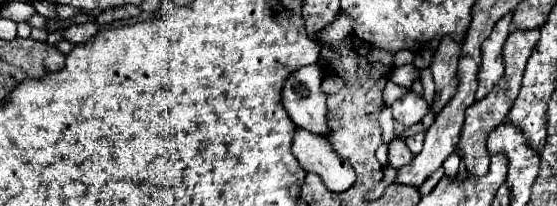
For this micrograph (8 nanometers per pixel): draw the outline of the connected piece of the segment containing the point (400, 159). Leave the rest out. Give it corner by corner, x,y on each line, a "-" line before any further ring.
394,139
388,147
388,161
394,169
400,169
404,165
408,165
414,159
414,155
410,153
410,149
406,147
404,139

